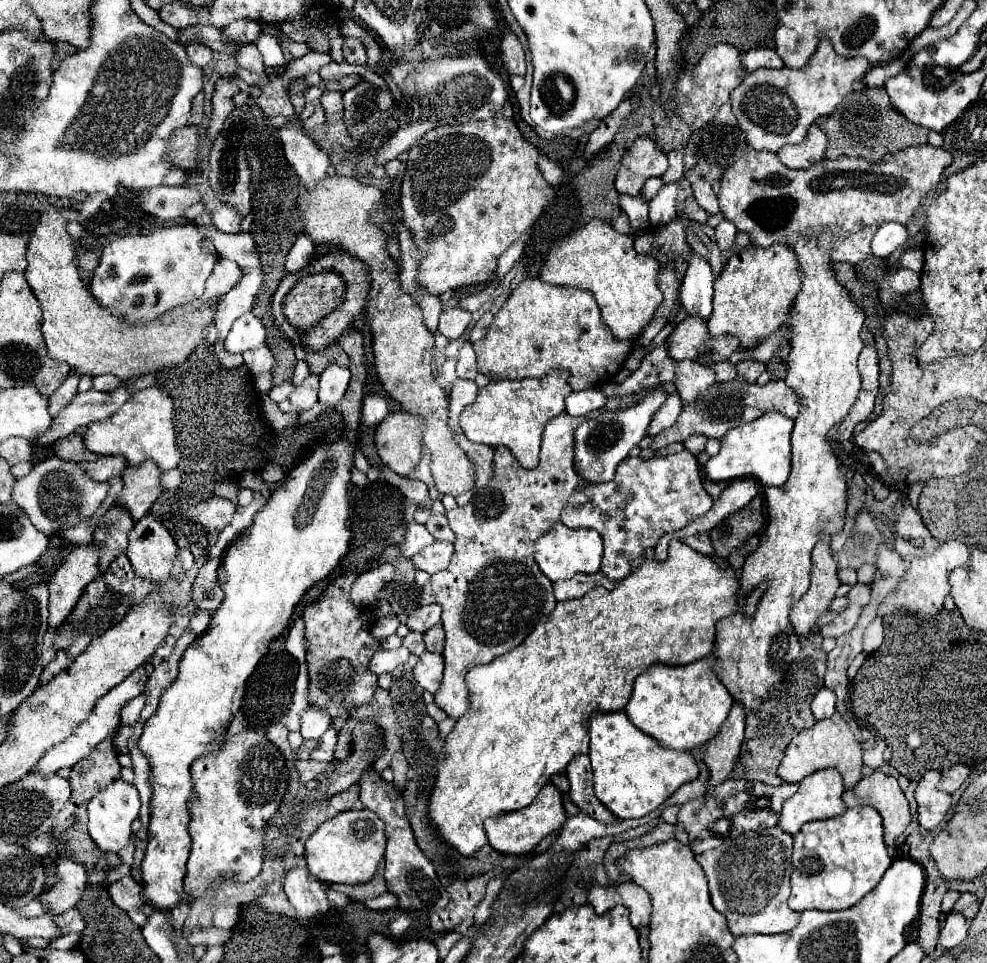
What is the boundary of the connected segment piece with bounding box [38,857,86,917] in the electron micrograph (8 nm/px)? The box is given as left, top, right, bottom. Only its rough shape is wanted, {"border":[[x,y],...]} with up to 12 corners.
{"border":[[68,857],[55,864],[58,881],[38,897],[54,917],[76,907],[86,867]]}

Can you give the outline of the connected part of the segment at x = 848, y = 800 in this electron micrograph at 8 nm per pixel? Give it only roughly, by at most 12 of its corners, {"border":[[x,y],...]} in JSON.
{"border":[[874,771],[844,791],[846,807],[870,805],[884,841],[908,827],[908,799],[896,777]]}

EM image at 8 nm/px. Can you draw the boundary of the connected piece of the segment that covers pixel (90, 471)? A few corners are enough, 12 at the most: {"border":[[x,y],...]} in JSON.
{"border":[[100,457],[80,463],[80,469],[94,481],[108,481],[122,475],[122,457]]}

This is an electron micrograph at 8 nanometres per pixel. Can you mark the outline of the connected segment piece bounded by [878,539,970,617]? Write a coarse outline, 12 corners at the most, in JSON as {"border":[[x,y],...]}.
{"border":[[956,539],[912,559],[878,615],[936,615],[948,573],[968,561]]}

